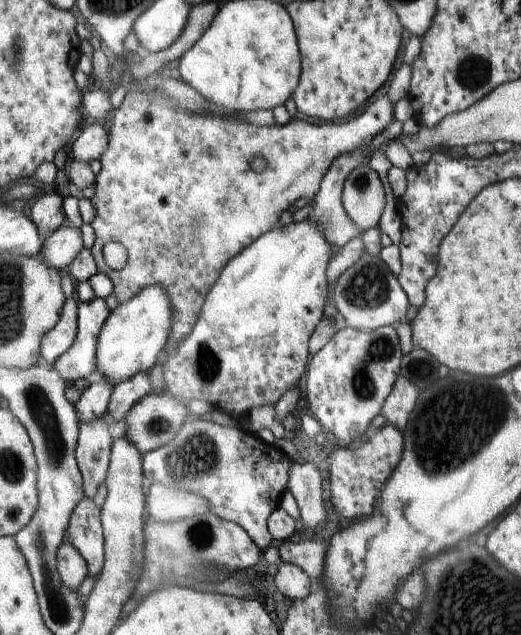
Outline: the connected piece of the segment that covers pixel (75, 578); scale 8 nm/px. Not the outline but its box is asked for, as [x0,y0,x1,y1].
[56,541,89,590]

